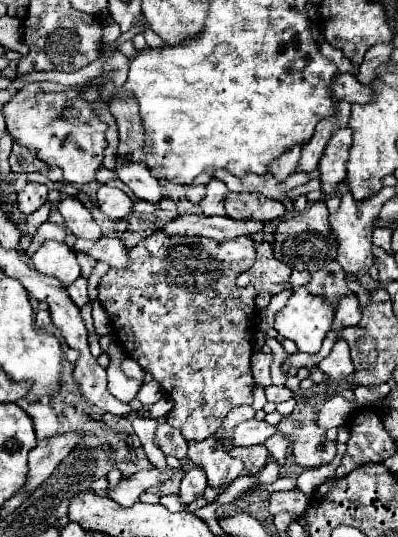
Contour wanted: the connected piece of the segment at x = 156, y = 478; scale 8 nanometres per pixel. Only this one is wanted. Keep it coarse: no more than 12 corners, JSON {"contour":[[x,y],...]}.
{"contour":[[157,469],[139,471],[129,479],[123,477],[107,497],[133,505],[139,495],[167,477]]}

